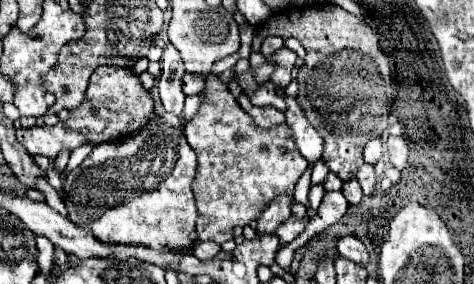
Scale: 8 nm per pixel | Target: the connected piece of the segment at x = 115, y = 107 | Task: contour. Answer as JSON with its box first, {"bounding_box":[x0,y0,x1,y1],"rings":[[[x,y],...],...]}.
{"bounding_box":[17,66,155,160],"rings":[[[103,66],[91,74],[85,100],[79,108],[73,108],[69,112],[67,122],[59,122],[55,126],[19,128],[17,140],[27,148],[29,154],[43,154],[53,160],[61,150],[75,150],[87,142],[101,144],[137,132],[139,128],[143,128],[143,124],[147,124],[147,120],[153,114],[155,114],[153,100],[149,92],[141,86],[139,76],[135,76],[131,70],[125,68]]]}

